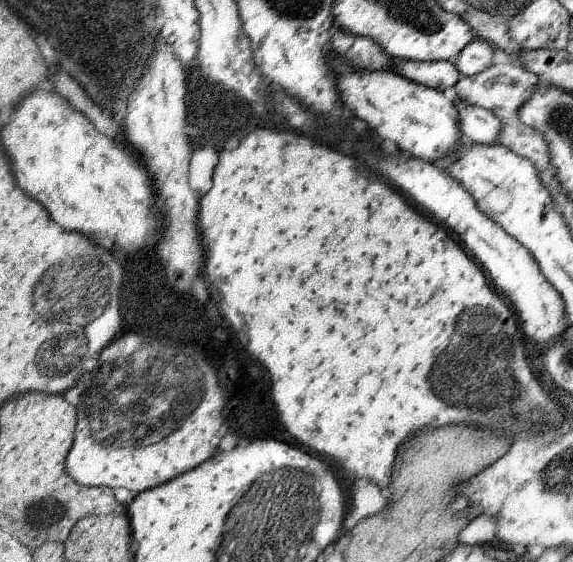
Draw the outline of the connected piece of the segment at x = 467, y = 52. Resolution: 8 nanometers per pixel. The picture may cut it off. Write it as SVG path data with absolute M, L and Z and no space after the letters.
M475 39L452 62L456 64L457 71L460 71L460 79L463 79L489 69L493 65L493 57L495 47L486 40Z

